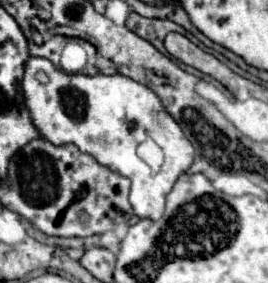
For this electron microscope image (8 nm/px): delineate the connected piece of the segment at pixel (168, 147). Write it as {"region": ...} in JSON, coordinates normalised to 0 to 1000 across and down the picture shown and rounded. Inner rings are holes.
{"region":[[[112,201],[97,216],[82,322],[127,442],[164,491],[216,519],[254,505],[284,512],[306,541],[336,541],[373,583],[478,625],[493,640],[485,724],[500,760],[522,774],[604,767],[619,689],[724,569],[724,519],[657,435],[634,470],[642,413],[619,399],[604,357],[560,307],[463,265],[246,258],[164,201]],[[582,435],[590,470],[604,477],[604,534],[582,505],[590,470],[567,456],[552,463],[552,449]]]}

